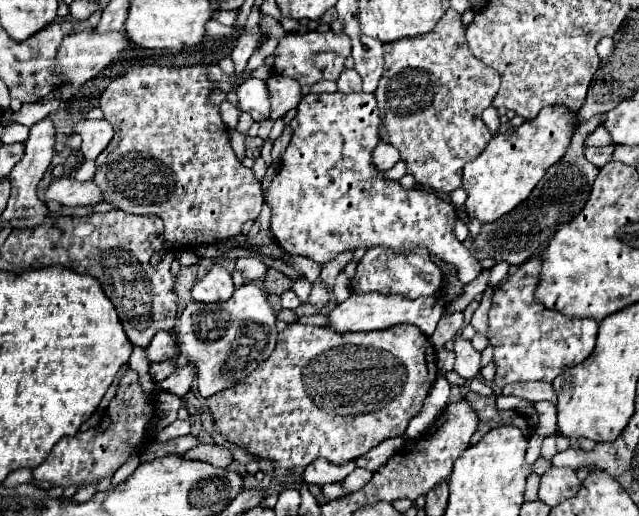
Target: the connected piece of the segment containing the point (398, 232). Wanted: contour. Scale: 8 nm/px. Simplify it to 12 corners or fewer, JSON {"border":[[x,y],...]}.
{"border":[[307,94],[265,192],[289,254],[427,246],[483,266],[451,202],[389,182],[373,94]]}

